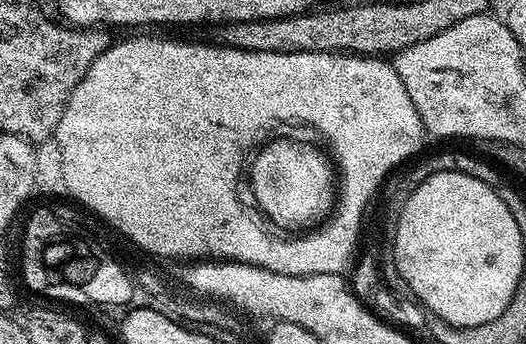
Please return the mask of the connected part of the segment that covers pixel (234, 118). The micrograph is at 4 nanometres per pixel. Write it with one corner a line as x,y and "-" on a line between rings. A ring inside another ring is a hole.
133,36
130,40
119,41
118,44
117,41
110,43
105,52
99,54
95,62
91,62
79,86
75,86
63,110
63,118
59,120
55,141
57,140
57,150
61,153
60,183
67,186
69,194
77,192
78,201
99,206
104,212
111,214
111,218
119,222
120,228
125,228
129,236
135,237
133,244
153,256
237,260
241,264
266,268
275,274
310,276
313,274
313,258
299,246
297,240
273,240
273,236
265,236
265,232
261,232
257,224
249,224
249,220
245,220
245,212
241,212
241,208
237,208
237,200
233,200
233,176
237,176
237,160
241,160
241,148
245,148
245,140
253,136
253,128
257,128
257,124
265,124
265,120
273,120
273,116
301,116
301,120
313,120
313,124
317,124
317,128
321,128
321,132
325,132
325,136
333,140
337,156
345,156
347,152
357,148
373,154
379,162
385,162
387,166
396,169
422,151
420,148
423,129
419,114
415,110
415,102
411,102
411,94
407,94
407,86
403,86
392,63
377,56
339,52
256,52
217,44
196,44
193,40
164,40
161,36

